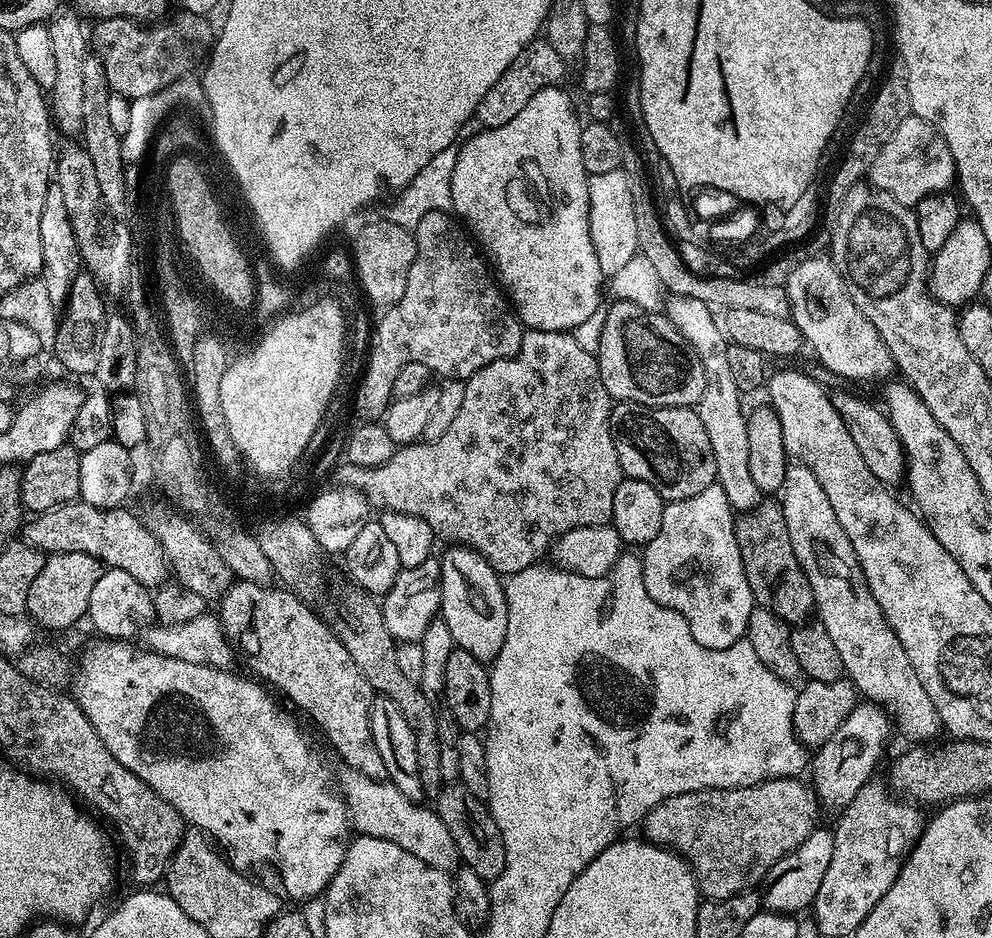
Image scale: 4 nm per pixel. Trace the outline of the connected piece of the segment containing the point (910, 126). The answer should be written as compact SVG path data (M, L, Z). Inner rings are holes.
M913 115L908 116L906 122L902 122L902 126L894 130L894 134L890 134L890 142L886 142L876 152L870 161L870 167L872 169L869 170L867 179L872 187L882 189L886 194L898 198L898 202L909 206L915 206L927 196L937 196L940 192L949 191L957 183L956 167L954 158L950 154L950 146L946 146L946 142L940 137L933 124L928 124L922 118Z

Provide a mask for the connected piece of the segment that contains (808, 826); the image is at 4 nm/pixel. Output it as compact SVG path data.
M800 778L767 780L749 788L707 788L658 802L644 815L643 839L669 848L692 869L704 900L721 900L755 889L786 854L817 827L815 792Z

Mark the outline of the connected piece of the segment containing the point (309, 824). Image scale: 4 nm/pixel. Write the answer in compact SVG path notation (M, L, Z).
M102 640L100 644L92 646L80 656L80 664L75 669L70 685L70 695L82 714L98 730L98 738L114 754L126 770L130 770L142 782L146 782L149 792L158 794L167 804L174 806L185 825L200 829L205 836L211 838L221 849L229 848L240 860L253 860L256 864L273 864L280 871L280 880L284 883L283 895L292 900L305 902L313 897L319 897L327 889L334 874L342 866L344 852L348 848L350 839L350 821L348 808L344 805L343 795L334 783L334 772L324 768L320 756L312 752L304 732L287 716L280 712L280 708L268 697L269 689L255 679L242 680L232 672L223 668L211 668L205 664L182 662L178 658L166 658L157 652L150 652L143 647L135 648L135 643Z

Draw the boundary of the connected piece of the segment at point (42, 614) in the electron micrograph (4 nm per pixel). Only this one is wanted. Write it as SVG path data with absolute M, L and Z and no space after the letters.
M51 553L45 559L38 578L34 578L34 586L30 586L27 615L44 628L74 627L79 620L83 621L87 617L90 594L98 578L102 578L104 569L98 558L90 558L90 554Z

